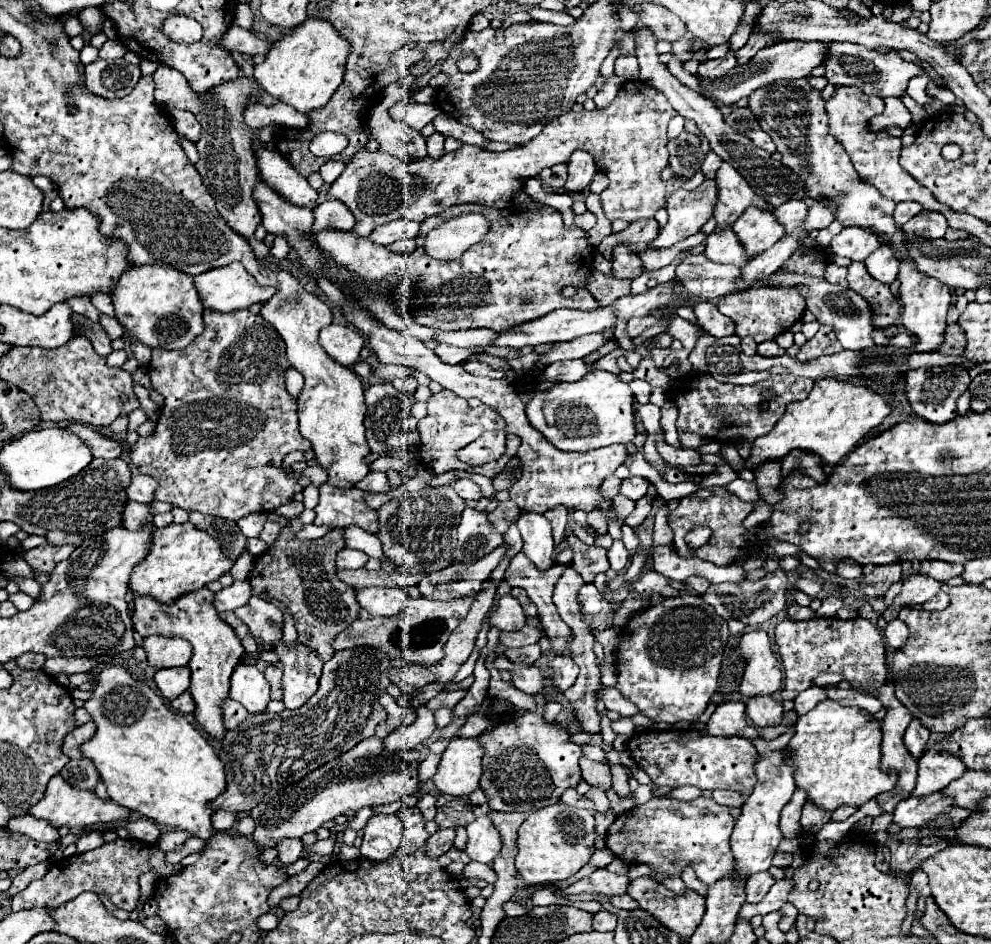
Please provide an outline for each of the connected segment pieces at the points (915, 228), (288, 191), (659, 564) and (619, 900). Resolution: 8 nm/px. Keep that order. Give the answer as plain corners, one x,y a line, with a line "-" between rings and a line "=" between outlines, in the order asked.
922,212
918,216
914,216
910,222
906,222
904,230
908,234
918,234
924,238
944,238
948,224
946,218
940,212
=
258,148
254,154
262,182
266,182
294,206
316,208
318,192
310,188
308,180
302,178
290,164
286,164
286,158
282,158
282,154
268,148
=
656,546
654,548
654,570
670,580
684,580
690,576
702,576
712,584
722,582
740,582
744,580
742,566
714,566
700,558
680,558
672,546
=
624,894
624,896
612,896
610,904
616,906
616,908
622,908
622,910
638,910
640,908
640,904
636,900
632,900
628,894

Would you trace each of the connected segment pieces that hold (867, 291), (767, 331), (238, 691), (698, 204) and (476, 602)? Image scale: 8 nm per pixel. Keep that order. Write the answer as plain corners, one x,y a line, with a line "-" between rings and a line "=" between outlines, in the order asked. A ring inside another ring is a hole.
852,262
852,266
848,268
848,288
860,294
870,304
870,310
874,314
872,326
884,330
898,322
900,318
898,300
892,296
886,284
880,284
868,274
864,262
=
754,288
738,294
730,294
730,298
718,300
718,310
732,318
736,324
736,336
738,338
754,338
758,344
776,338
778,334
792,328
794,322
798,322
804,314
804,298
798,294
798,290
782,290
782,288
=
238,664
230,678
230,698
240,702
248,714
260,714
270,702
270,684
256,666
=
714,180
704,182
696,192
676,190
666,202
668,224
660,228
654,242
650,242
650,248
670,248
676,242
686,240
688,236
700,232
700,228
712,216
714,202
716,202
=
486,580
482,590
474,596
472,606
468,610
468,616
450,634
450,640
446,642
446,648
444,648
446,658
436,666
428,666
428,670
432,670
438,676
438,682
450,682
456,676
458,668
472,654
476,636
478,636
478,632
484,624
484,618
486,618
488,610
494,604
494,596
496,596
496,586
490,584
490,580

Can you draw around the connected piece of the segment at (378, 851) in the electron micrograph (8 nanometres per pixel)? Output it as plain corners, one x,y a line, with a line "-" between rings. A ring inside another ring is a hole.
376,814
364,828
360,852
364,858
380,862
390,858
402,842
402,822
396,814

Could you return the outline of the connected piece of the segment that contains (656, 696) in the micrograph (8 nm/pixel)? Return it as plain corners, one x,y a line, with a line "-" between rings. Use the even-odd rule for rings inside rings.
680,590
676,598
666,598
662,604
650,606
628,622
616,654
616,688
638,704
640,714
654,722
694,722
718,688
728,638
726,620
700,596

